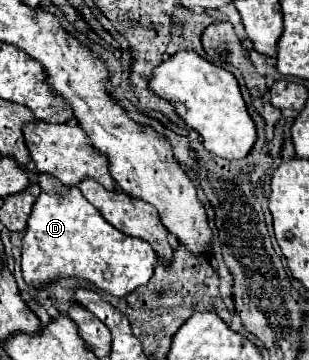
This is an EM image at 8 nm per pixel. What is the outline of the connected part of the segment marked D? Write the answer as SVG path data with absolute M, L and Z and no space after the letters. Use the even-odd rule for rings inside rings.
M39 174L37 184L41 194L27 220L21 254L27 286L43 290L61 278L79 278L95 284L103 292L125 298L153 276L157 264L153 248L139 238L115 230L101 218L99 210L85 200L79 188L69 190L47 174Z

